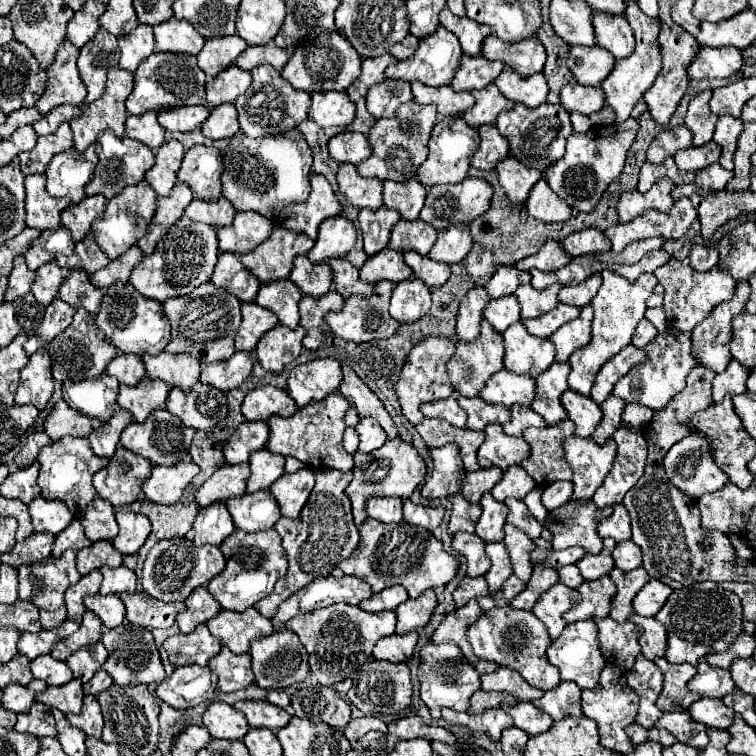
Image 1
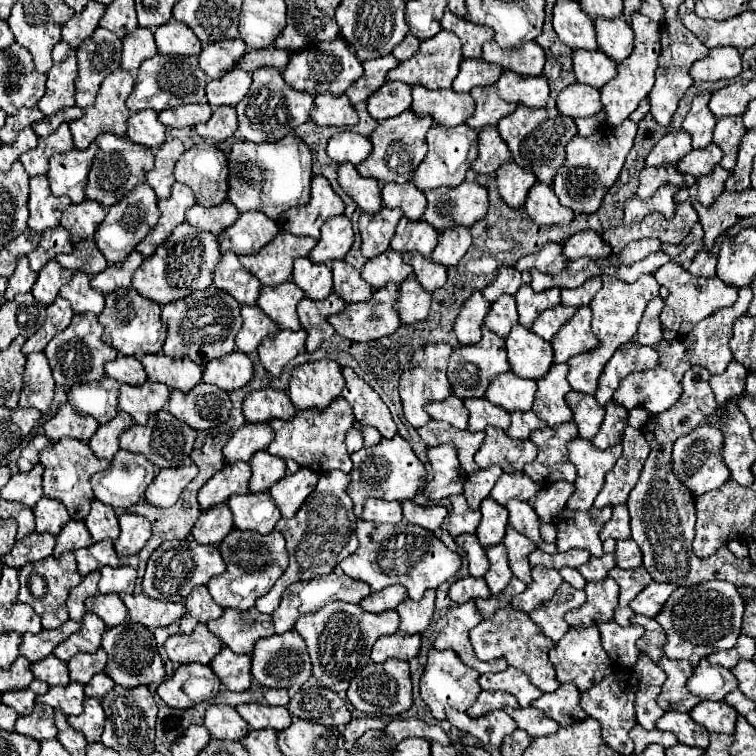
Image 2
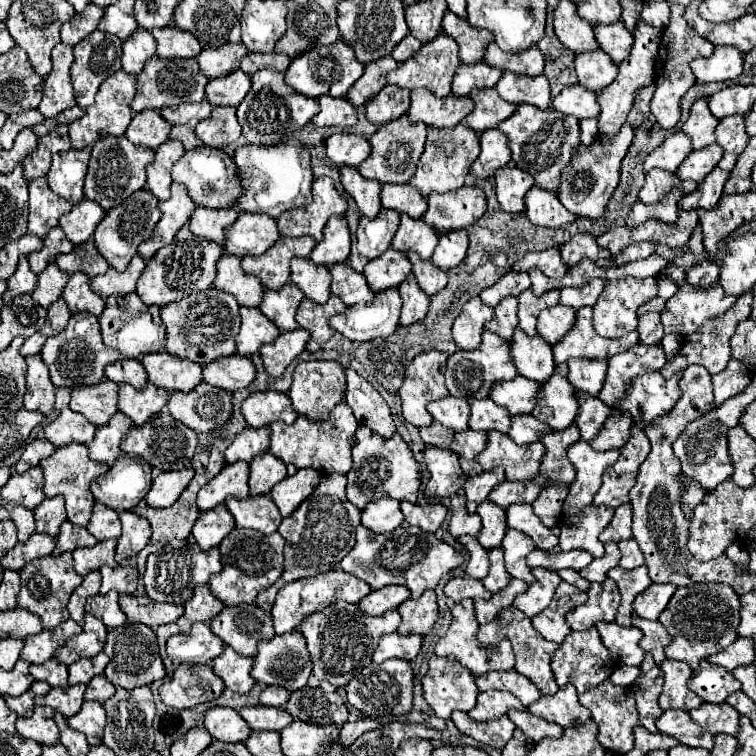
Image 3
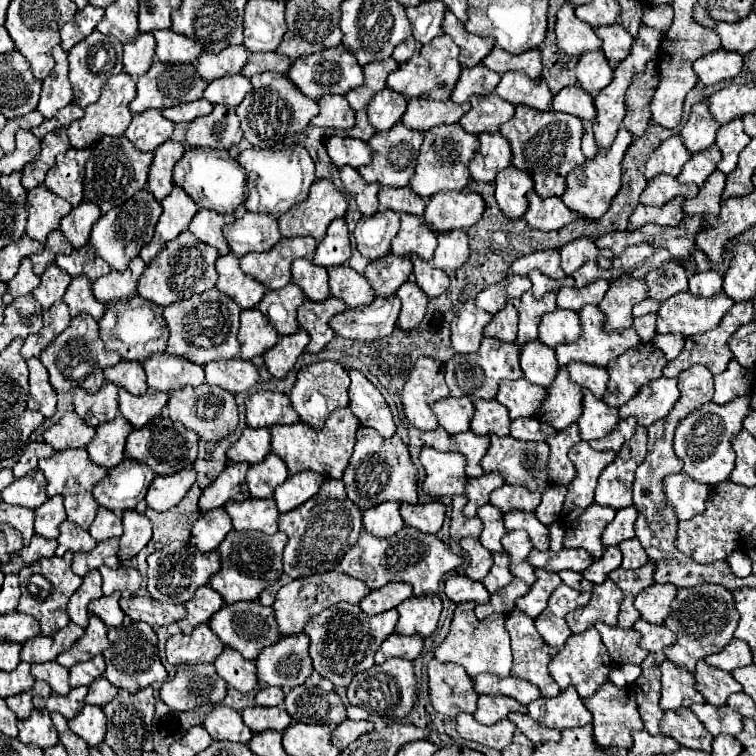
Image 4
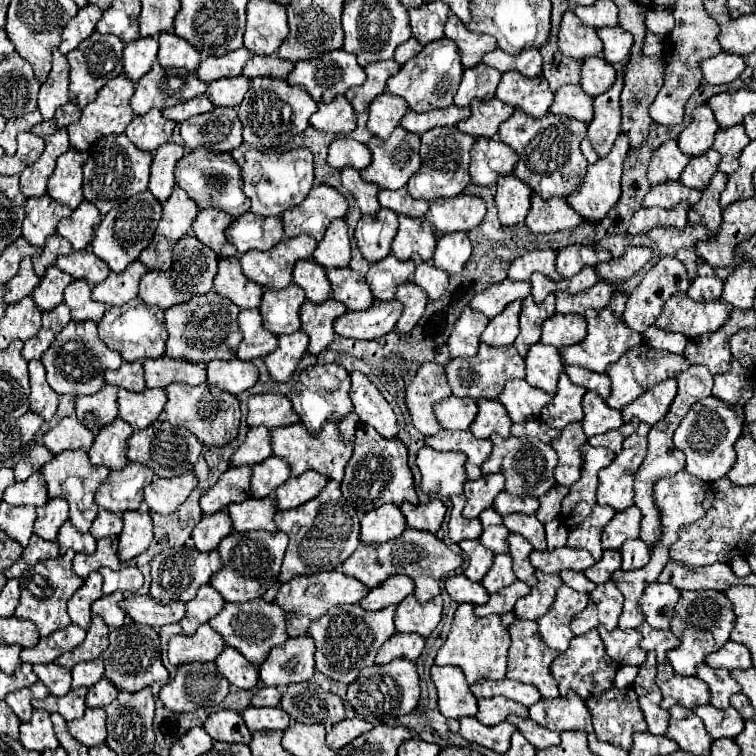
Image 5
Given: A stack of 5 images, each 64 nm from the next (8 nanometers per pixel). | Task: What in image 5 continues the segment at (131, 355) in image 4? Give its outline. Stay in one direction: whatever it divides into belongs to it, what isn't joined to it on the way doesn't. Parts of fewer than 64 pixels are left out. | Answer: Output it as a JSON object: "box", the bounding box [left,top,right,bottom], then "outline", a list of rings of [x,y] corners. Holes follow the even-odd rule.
{"box":[98,298,166,362],"outline":[[[134,298],[128,304],[112,306],[106,310],[104,318],[98,322],[100,340],[122,354],[126,362],[132,360],[146,360],[146,358],[160,358],[164,356],[164,344],[166,344],[166,326],[164,326],[164,310],[146,306],[140,298]]]}

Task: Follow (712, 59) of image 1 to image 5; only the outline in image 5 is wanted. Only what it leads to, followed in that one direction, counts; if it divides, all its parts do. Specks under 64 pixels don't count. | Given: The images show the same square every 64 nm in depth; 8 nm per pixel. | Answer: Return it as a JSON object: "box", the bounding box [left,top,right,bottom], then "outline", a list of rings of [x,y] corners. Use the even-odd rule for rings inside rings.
{"box":[702,52,746,84],"outline":[[[720,52],[718,56],[702,60],[702,74],[708,84],[728,84],[744,72],[746,64],[742,56]]]}

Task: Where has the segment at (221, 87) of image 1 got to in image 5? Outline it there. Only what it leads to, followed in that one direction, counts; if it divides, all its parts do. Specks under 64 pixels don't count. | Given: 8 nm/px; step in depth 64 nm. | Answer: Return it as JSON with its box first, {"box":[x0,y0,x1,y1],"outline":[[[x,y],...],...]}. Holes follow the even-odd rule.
{"box":[208,76,250,108],"outline":[[[234,76],[234,78],[220,78],[208,84],[208,96],[214,102],[214,106],[230,106],[236,108],[240,100],[250,90],[250,80],[246,76]]]}

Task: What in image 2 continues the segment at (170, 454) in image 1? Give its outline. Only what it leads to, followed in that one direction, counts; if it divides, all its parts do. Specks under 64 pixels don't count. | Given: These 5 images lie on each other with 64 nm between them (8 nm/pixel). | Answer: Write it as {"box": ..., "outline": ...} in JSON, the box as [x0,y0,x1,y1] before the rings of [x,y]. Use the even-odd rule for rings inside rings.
{"box":[120,410,196,468],"outline":[[[168,410],[152,414],[144,426],[134,424],[128,428],[128,432],[124,432],[124,436],[120,436],[122,450],[144,454],[158,468],[178,468],[182,464],[188,464],[194,442],[196,442],[196,430],[176,420],[176,416],[172,416]]]}

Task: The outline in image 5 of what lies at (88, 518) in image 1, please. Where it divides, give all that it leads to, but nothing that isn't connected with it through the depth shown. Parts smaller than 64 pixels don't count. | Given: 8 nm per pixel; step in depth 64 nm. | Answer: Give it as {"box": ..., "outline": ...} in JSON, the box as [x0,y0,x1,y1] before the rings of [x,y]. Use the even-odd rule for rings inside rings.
{"box":[90,510,122,540],"outline":[[[100,510],[100,514],[96,516],[96,520],[94,520],[92,528],[90,528],[90,534],[96,540],[100,540],[100,538],[106,538],[106,536],[118,536],[120,530],[122,530],[122,516]]]}

